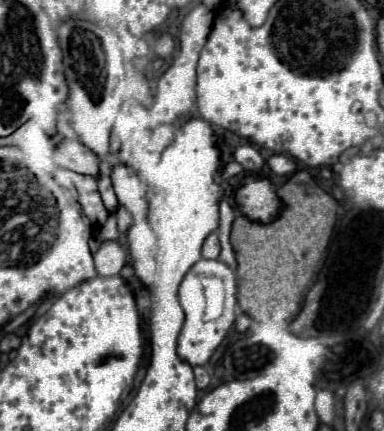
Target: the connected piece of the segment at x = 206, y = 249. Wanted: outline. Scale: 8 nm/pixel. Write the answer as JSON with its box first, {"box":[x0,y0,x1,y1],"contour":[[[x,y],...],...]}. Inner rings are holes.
{"box":[201,232,221,258],"contour":[[[211,232],[211,234],[205,238],[205,242],[203,242],[201,256],[203,256],[203,258],[219,258],[219,252],[221,252],[221,246],[219,246],[217,232]]]}

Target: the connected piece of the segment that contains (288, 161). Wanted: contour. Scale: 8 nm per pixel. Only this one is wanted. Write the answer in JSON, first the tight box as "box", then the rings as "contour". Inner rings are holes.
{"box":[269,154,297,174],"contour":[[[273,154],[273,156],[269,158],[269,168],[271,168],[275,174],[291,174],[291,172],[295,172],[297,164],[295,164],[295,160],[293,160],[291,156],[287,156],[287,154]]]}

